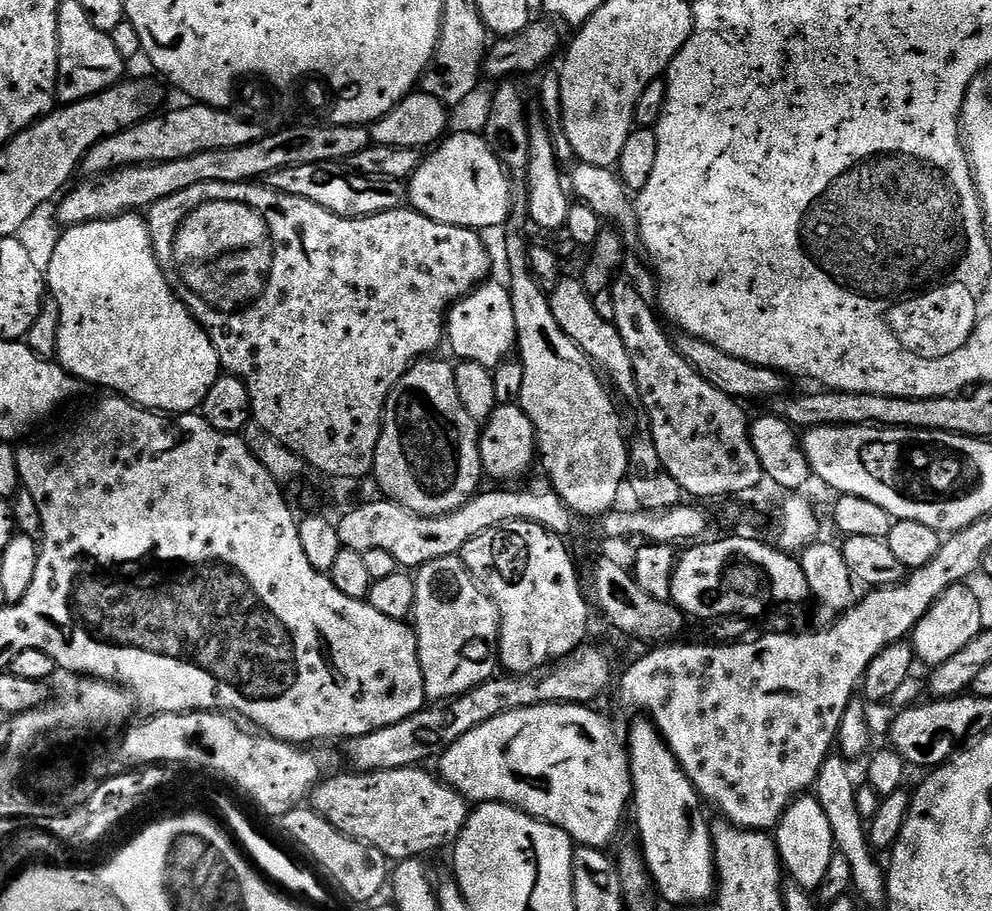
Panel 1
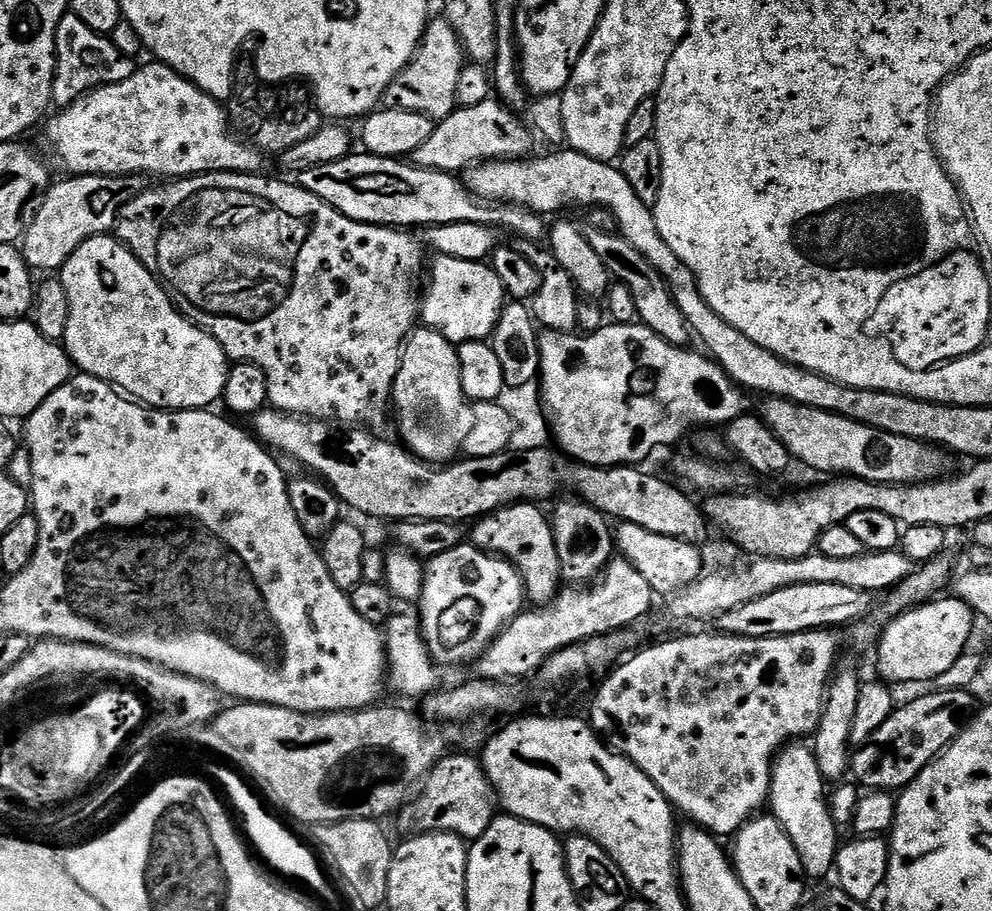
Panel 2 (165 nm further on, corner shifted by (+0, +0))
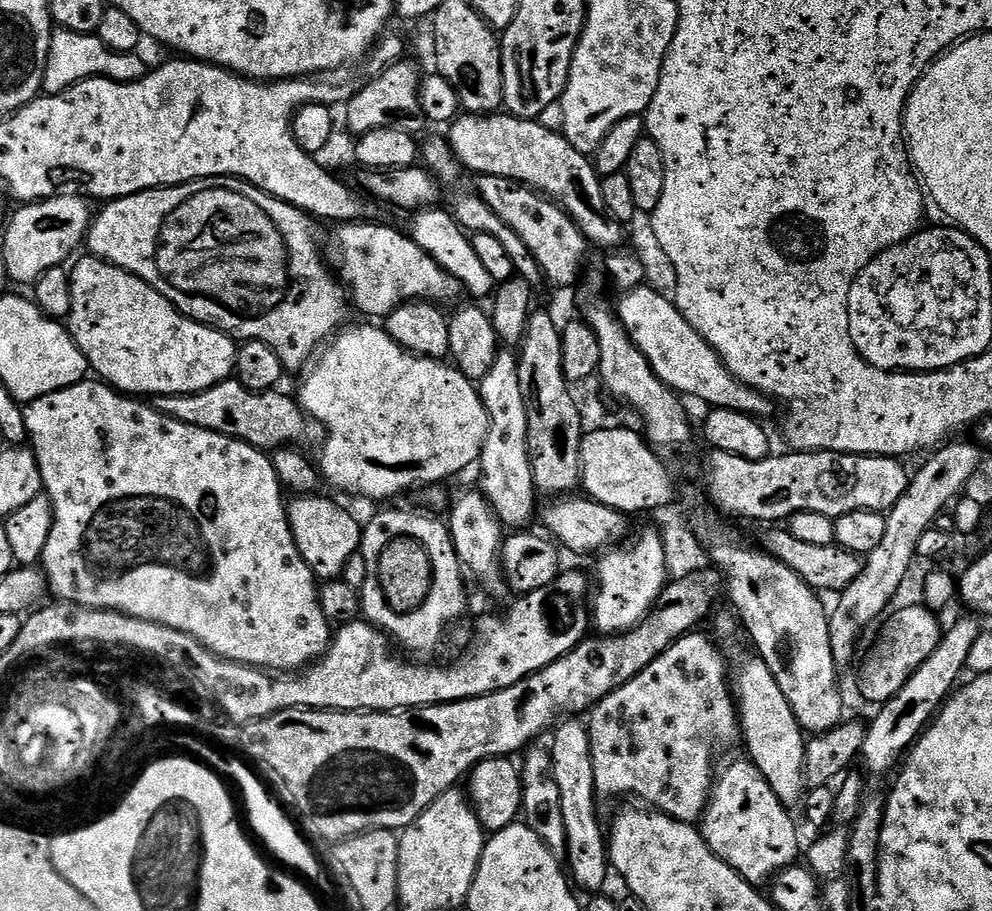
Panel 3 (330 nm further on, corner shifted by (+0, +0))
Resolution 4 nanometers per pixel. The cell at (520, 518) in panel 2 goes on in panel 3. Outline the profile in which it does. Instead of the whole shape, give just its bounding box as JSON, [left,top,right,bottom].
[478,351,538,530]

